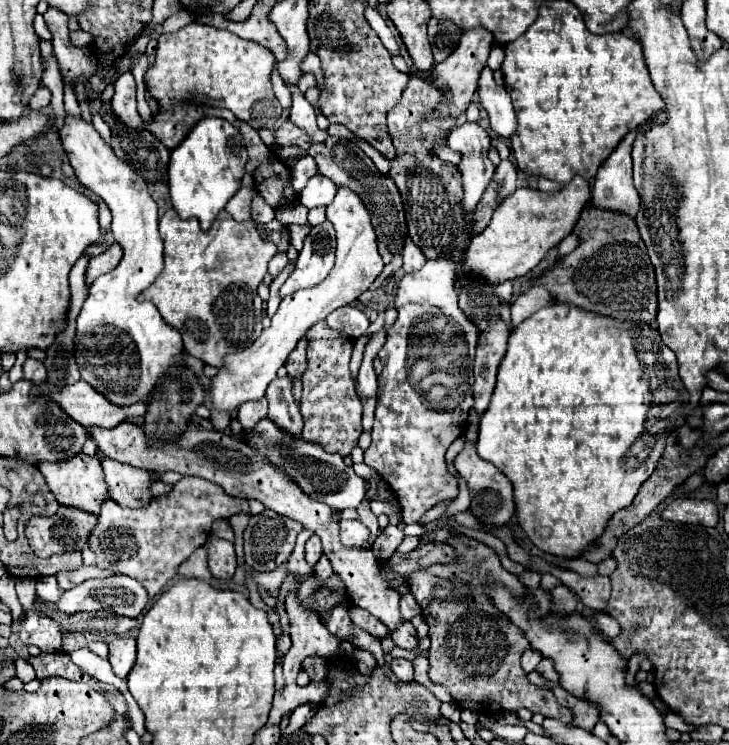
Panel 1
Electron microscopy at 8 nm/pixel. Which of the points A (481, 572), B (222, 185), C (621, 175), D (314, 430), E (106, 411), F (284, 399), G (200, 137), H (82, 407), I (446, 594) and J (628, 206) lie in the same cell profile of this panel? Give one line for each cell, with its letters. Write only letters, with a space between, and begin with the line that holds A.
A I
B G
C J
D
E H
F

